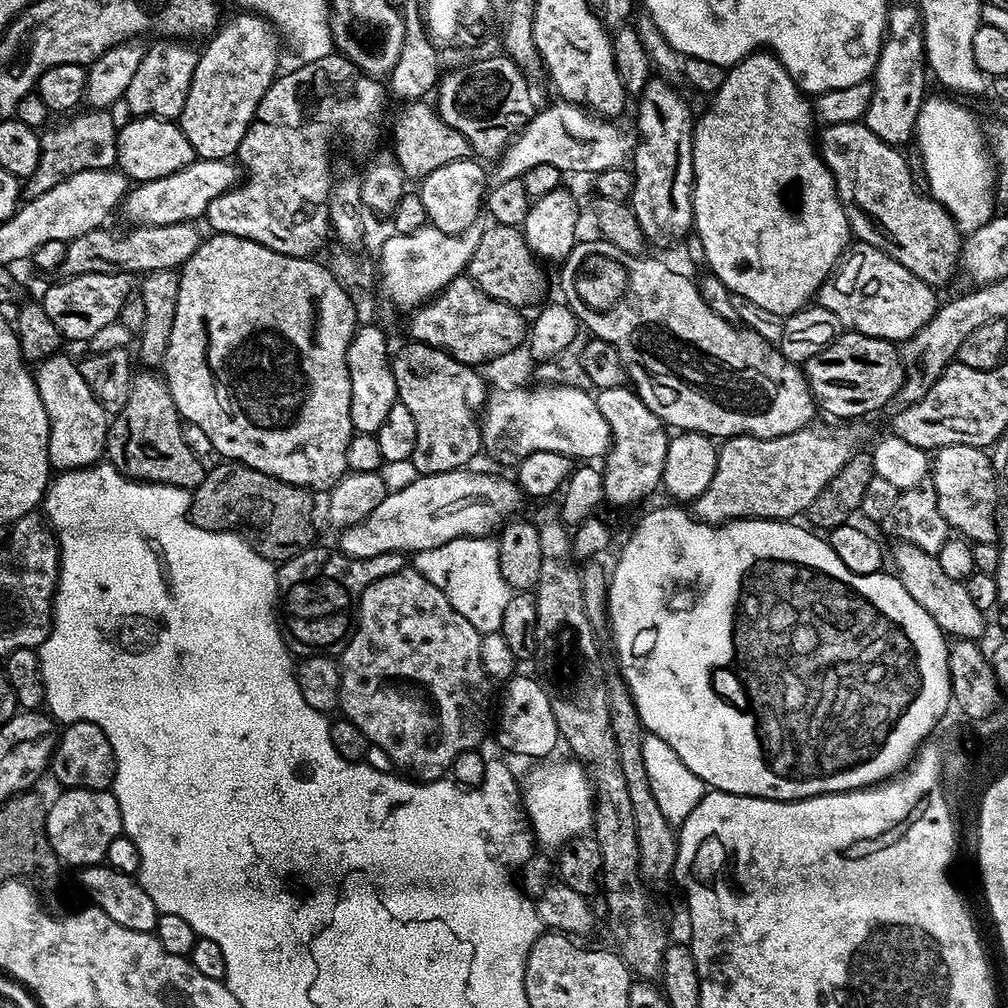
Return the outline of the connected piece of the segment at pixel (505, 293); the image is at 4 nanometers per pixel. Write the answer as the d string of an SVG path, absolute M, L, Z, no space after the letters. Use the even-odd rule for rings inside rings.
M492 224L481 231L478 250L474 250L474 258L470 258L466 275L486 294L490 294L490 298L524 310L527 304L539 305L545 299L544 272L540 267L541 261L530 250L520 228Z

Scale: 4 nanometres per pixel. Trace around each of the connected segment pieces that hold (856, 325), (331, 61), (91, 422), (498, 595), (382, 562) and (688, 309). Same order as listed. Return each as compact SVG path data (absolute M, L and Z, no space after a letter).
M857 243L855 247L822 282L818 293L819 307L830 310L845 329L874 338L903 342L918 334L936 313L937 289L910 274L910 270L906 270L902 262L890 258L890 254L869 244Z
M333 54L326 58L318 58L317 60L309 60L299 65L293 72L277 75L276 81L270 86L270 90L266 90L266 94L262 98L262 102L258 102L258 110L254 114L252 124L246 130L246 138L242 138L240 149L236 151L235 159L238 161L239 167L248 177L241 179L235 188L231 188L228 192L223 192L218 198L214 198L214 202L210 202L210 206L204 211L203 219L208 220L208 224L212 227L213 233L222 236L237 236L238 238L246 238L258 242L262 246L266 246L270 250L274 250L278 254L286 254L287 256L307 256L311 257L324 244L324 239L330 236L329 219L327 211L321 210L327 205L330 189L330 162L328 166L328 147L332 144L332 138L336 129L344 136L349 136L352 140L368 140L376 132L376 116L380 116L384 112L384 92L386 96L386 88L384 88L379 79L365 76L360 69L348 63L343 56Z
M65 354L51 356L48 360L39 361L35 369L36 389L42 398L42 406L46 406L48 415L48 463L53 469L87 468L97 463L105 455L108 447L108 425L110 413L94 398L90 386L86 386L86 378L82 378L79 363Z
M491 535L486 536L455 536L442 546L434 546L430 550L415 553L414 571L422 574L474 626L479 632L498 632L502 626L502 614L514 589L502 578L502 566L498 566L498 546Z
M309 546L279 565L276 573L278 616L288 651L297 657L339 657L354 631L360 599L374 581L405 571L405 553L387 552L374 558L352 560L339 550Z
M599 238L581 239L570 250L570 254L564 257L559 268L560 292L564 295L561 296L563 303L571 308L576 319L595 339L605 340L616 345L616 349L620 351L620 359L624 361L624 371L631 387L640 395L642 402L646 402L646 406L650 406L650 410L654 410L654 414L658 414L660 421L669 429L698 432L715 440L725 440L732 436L772 438L794 434L798 430L808 427L817 419L818 405L816 399L812 397L812 391L803 371L792 361L787 360L773 341L764 340L756 332L750 332L747 328L737 326L733 321L724 320L718 314L714 314L714 310L710 310L710 306L706 306L706 302L702 302L700 289L695 279L691 280L690 277L675 272L670 265L663 264L660 260L651 260L648 254L623 252L618 250L618 246Z

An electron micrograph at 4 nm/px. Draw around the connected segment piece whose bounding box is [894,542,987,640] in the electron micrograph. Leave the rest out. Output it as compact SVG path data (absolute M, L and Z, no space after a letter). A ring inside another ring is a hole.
M903 542L895 546L894 562L898 568L896 575L910 596L938 622L945 635L955 639L981 639L987 617L972 601L965 583L947 577L947 573L942 571L939 559L933 553L924 552L913 544Z

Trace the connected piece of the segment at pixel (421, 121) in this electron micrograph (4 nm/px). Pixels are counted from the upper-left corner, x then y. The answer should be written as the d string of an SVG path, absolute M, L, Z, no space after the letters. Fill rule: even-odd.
M408 102L403 105L400 117L396 120L396 125L392 128L392 140L396 143L394 155L396 163L405 177L423 178L428 176L438 166L446 166L455 160L466 160L473 155L472 147L468 145L468 139L454 126L450 126L440 117L435 107L428 102Z

